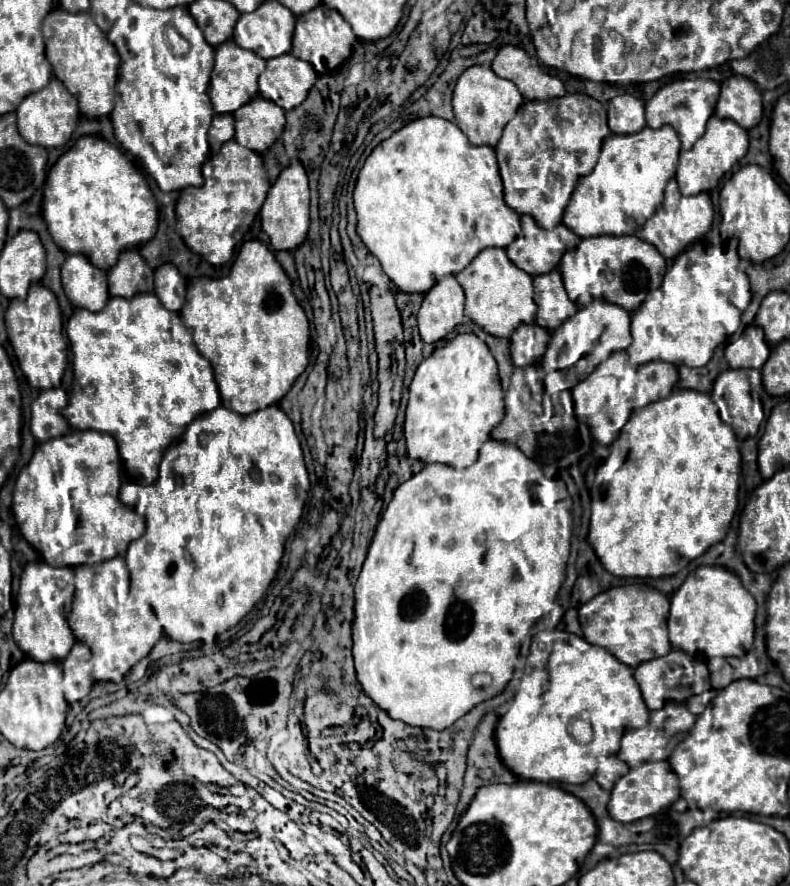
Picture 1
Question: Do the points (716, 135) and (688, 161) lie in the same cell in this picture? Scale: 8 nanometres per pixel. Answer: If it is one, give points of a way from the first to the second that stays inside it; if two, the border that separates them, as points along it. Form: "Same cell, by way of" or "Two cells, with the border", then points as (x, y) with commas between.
Same cell, by way of (693, 156)

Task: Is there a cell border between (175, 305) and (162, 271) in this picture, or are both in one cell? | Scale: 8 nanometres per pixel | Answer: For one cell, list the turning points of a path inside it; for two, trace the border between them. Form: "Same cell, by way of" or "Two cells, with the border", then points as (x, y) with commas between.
Same cell, by way of (172, 306), (162, 292)

